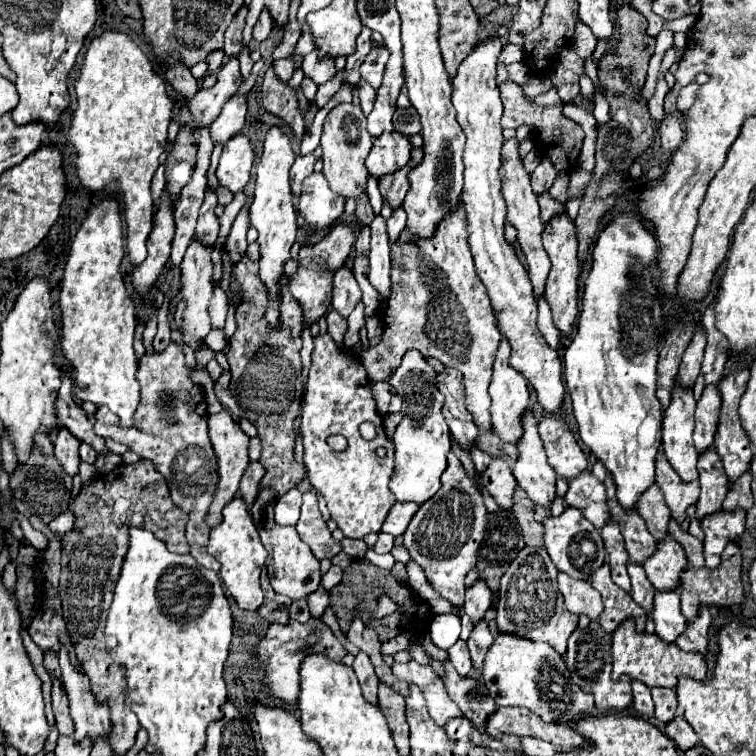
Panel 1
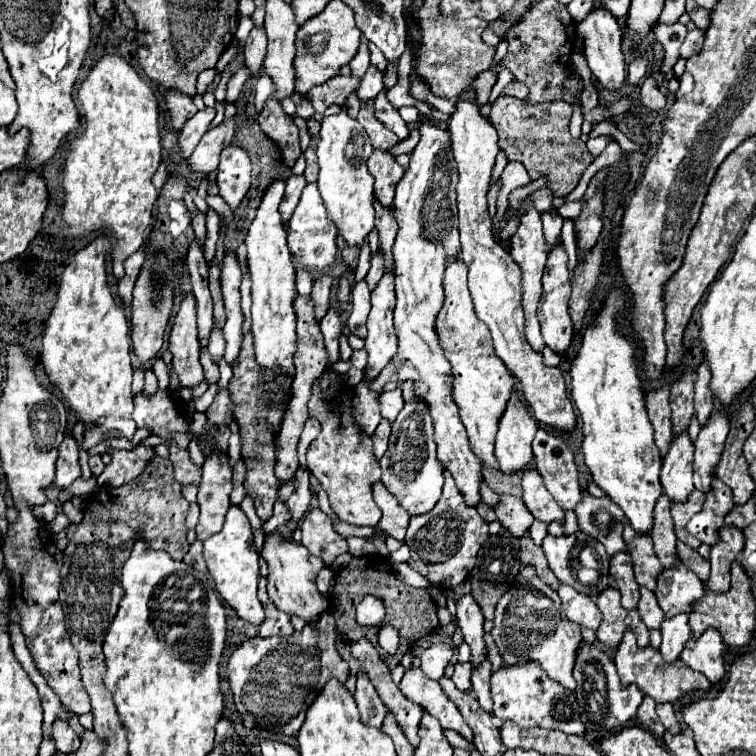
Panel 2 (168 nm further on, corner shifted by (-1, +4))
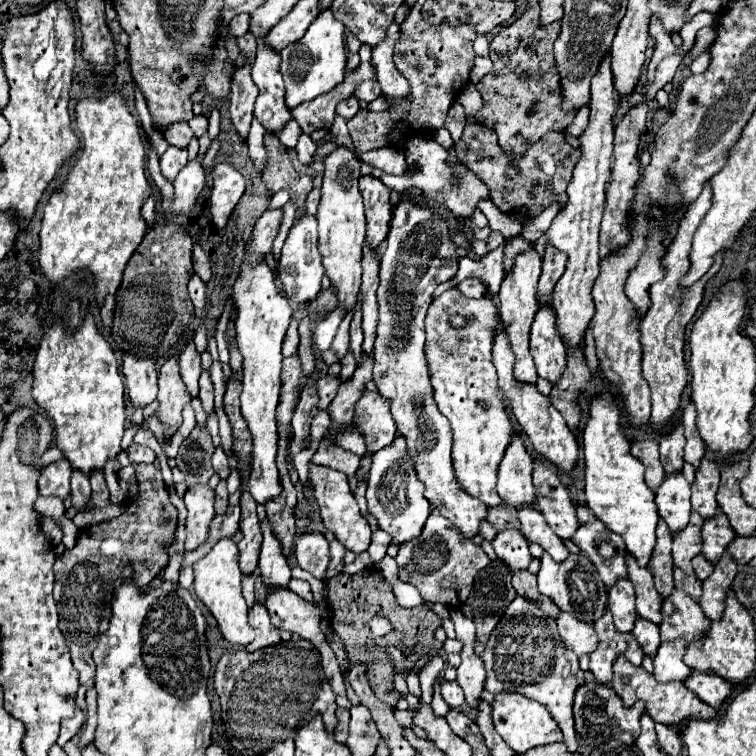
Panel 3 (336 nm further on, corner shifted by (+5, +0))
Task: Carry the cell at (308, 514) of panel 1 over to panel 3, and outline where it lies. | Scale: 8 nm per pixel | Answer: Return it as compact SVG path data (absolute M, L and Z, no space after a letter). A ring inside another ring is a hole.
M314 530L300 532L296 536L294 554L296 554L300 568L308 570L318 580L326 580L330 550L328 550L328 540L324 538L324 534L314 532Z

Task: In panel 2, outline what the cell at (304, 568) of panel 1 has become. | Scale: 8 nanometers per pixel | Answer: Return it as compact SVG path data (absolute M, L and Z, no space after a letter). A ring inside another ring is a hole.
M272 532L264 540L262 558L268 562L268 596L274 602L274 606L290 616L302 618L306 624L316 624L322 612L328 610L328 598L318 594L314 584L314 578L322 568L322 560L310 556L310 552L294 540L284 542L276 532Z

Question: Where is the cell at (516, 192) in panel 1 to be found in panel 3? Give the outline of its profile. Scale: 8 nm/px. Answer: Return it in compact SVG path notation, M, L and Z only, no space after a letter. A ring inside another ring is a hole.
M528 248L520 254L514 256L514 264L510 268L510 272L506 274L506 278L502 280L502 288L498 292L498 302L500 302L500 316L502 322L506 326L508 338L512 342L512 350L516 354L516 366L514 366L514 376L516 380L524 380L524 382L536 382L538 374L536 374L536 366L530 354L530 346L528 346L528 336L530 336L530 326L538 308L538 300L536 300L536 284L540 280L540 268L542 268L542 258L534 248Z

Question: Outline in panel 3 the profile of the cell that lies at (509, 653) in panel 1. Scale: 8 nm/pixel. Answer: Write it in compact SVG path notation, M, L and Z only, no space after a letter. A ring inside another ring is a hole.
M500 692L500 694L496 694L494 704L492 704L492 718L494 718L496 732L518 754L526 752L528 748L534 748L534 746L560 742L564 738L558 724L556 724L556 720L552 720L552 714L548 712L548 708L544 704L536 702L536 700L526 698L524 694L518 694L518 692Z

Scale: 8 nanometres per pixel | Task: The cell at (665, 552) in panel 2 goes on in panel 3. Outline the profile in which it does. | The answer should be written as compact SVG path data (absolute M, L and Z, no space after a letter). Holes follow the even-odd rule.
M660 518L658 528L656 528L656 546L652 552L652 560L648 564L648 570L654 576L656 582L656 590L660 592L660 596L670 596L670 592L674 590L674 580L672 580L672 534L668 530L668 524Z

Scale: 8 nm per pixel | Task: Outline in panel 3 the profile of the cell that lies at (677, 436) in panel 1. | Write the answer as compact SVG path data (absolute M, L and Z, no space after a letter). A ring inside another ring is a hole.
M672 472L664 478L660 488L656 490L656 506L658 506L660 518L666 520L668 528L672 532L678 532L688 524L688 518L690 518L690 484L682 472Z

